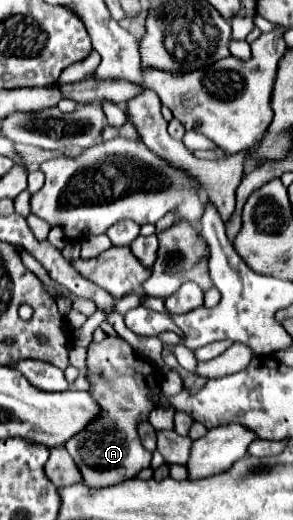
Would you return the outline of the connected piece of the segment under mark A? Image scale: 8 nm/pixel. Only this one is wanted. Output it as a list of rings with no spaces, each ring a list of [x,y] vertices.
[[[107,336],[103,342],[91,342],[87,352],[87,368],[91,382],[91,396],[101,404],[101,416],[87,424],[73,440],[67,440],[65,448],[77,464],[83,482],[91,488],[103,488],[119,484],[127,478],[137,476],[143,468],[151,464],[151,452],[143,448],[137,434],[139,422],[147,420],[147,414],[157,408],[149,396],[159,390],[159,370],[155,370],[147,360],[135,356],[135,350],[119,338]]]

